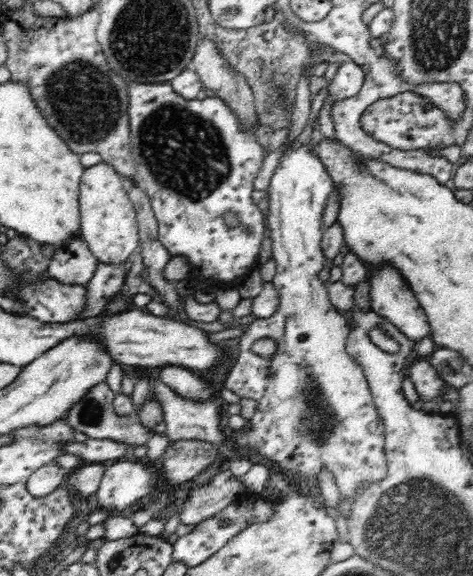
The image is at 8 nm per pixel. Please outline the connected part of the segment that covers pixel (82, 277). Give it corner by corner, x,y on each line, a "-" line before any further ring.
80,236
74,237
56,249
49,260
47,277
62,285
86,287
94,277
99,262
87,243

